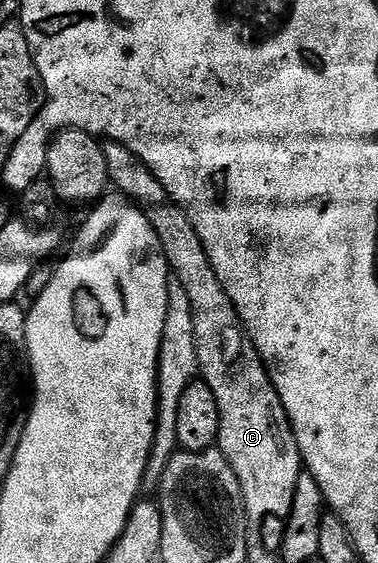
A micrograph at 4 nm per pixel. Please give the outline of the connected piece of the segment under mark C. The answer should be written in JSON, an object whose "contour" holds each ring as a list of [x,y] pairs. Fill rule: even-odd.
{"contour":[[[107,141],[103,145],[105,163],[109,167],[109,179],[122,196],[137,206],[149,219],[153,231],[157,231],[157,239],[161,239],[161,247],[167,256],[167,266],[171,269],[174,280],[185,287],[189,295],[189,307],[193,307],[193,327],[195,328],[195,342],[197,343],[197,359],[202,380],[217,395],[219,408],[219,440],[217,448],[225,455],[229,467],[233,467],[233,475],[237,475],[237,483],[241,487],[241,495],[245,499],[247,515],[252,522],[258,523],[265,515],[286,519],[293,507],[293,491],[297,491],[297,479],[304,472],[303,456],[299,454],[299,444],[291,430],[285,407],[281,403],[281,395],[271,382],[271,376],[263,366],[257,347],[251,342],[251,336],[243,330],[241,319],[237,315],[235,305],[225,295],[225,287],[221,287],[221,279],[217,279],[217,271],[213,271],[213,263],[209,263],[209,255],[205,255],[205,247],[193,231],[193,223],[185,215],[183,206],[177,204],[165,191],[165,187],[149,171],[149,167],[129,147],[116,141]]]}

